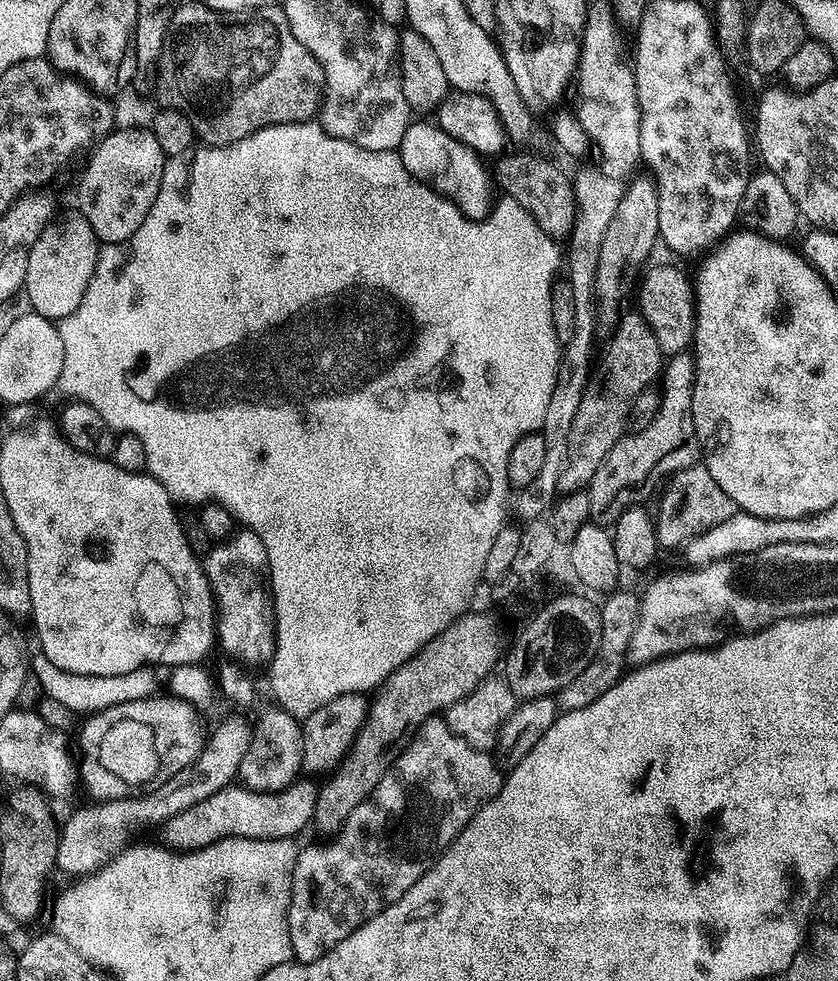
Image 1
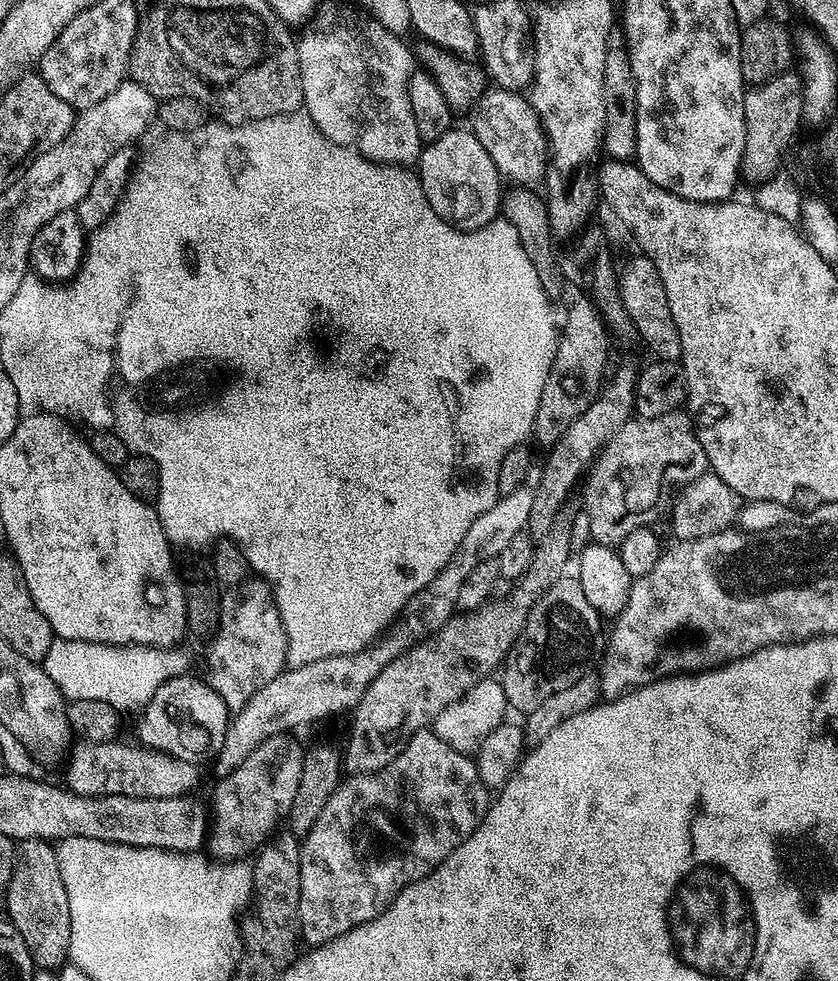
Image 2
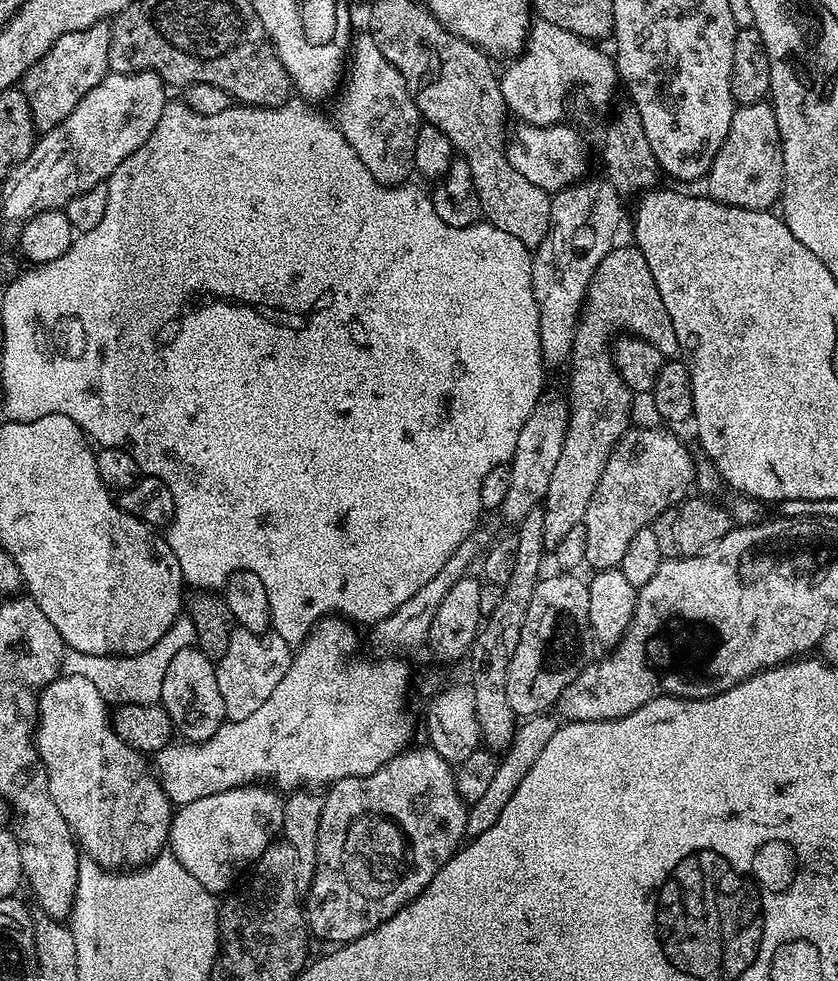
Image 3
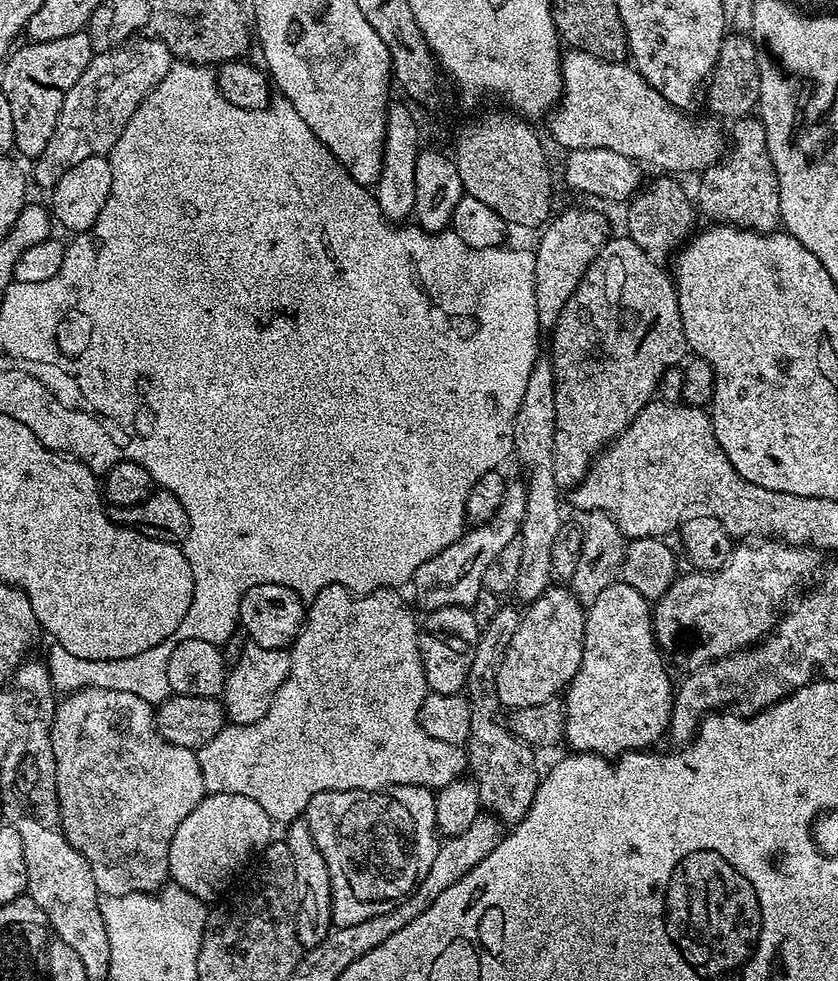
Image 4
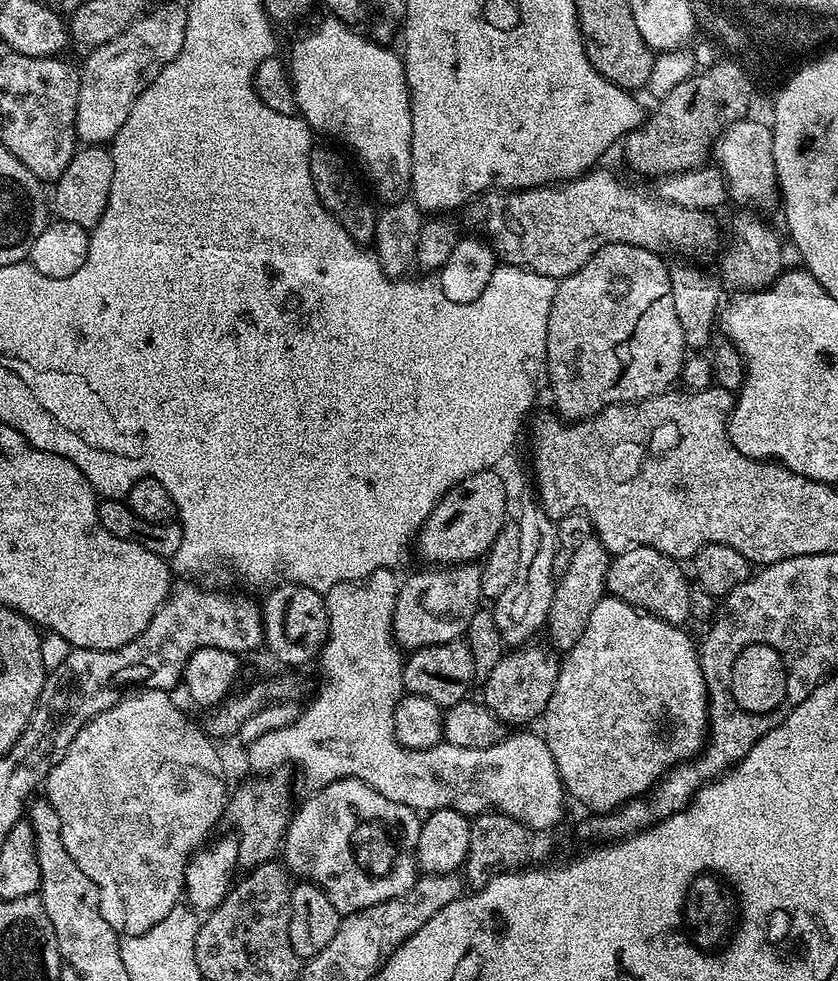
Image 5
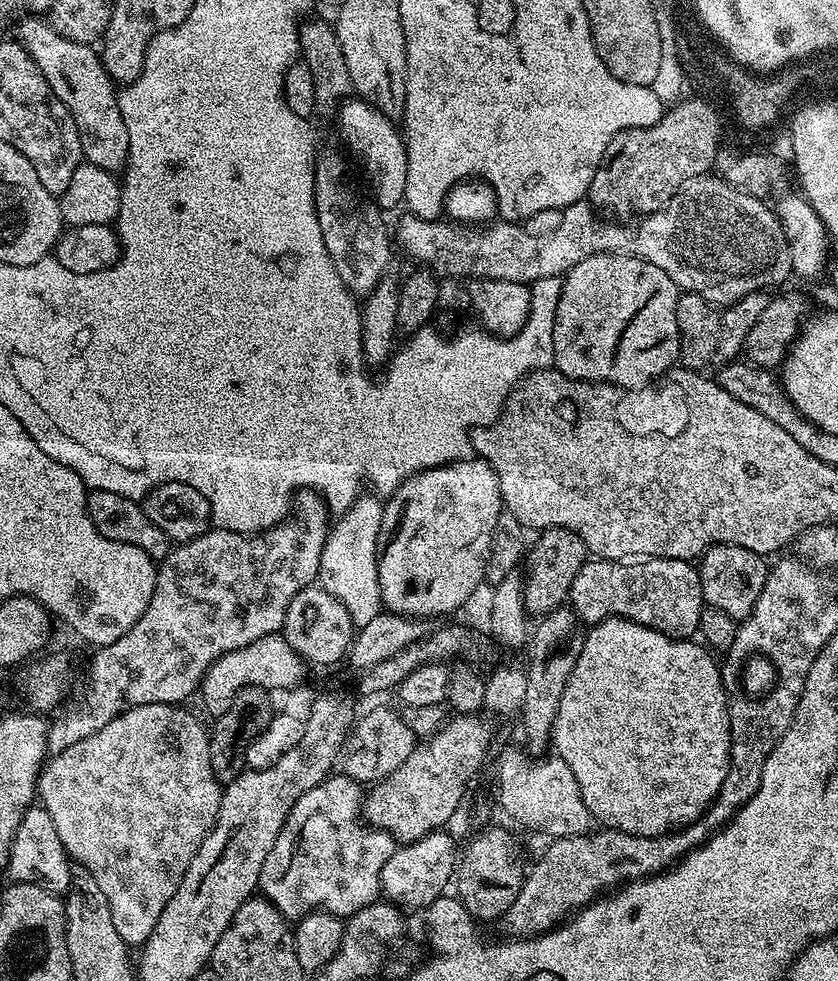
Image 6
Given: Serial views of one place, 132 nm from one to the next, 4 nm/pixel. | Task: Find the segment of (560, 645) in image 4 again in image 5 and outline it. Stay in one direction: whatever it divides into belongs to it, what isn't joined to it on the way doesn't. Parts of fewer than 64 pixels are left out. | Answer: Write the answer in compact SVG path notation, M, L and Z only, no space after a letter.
M529 642L505 651L498 666L494 666L494 670L483 677L482 703L506 726L528 726L531 720L539 721L550 702L550 694L554 694L560 673L560 660L551 647L543 648L536 643Z

